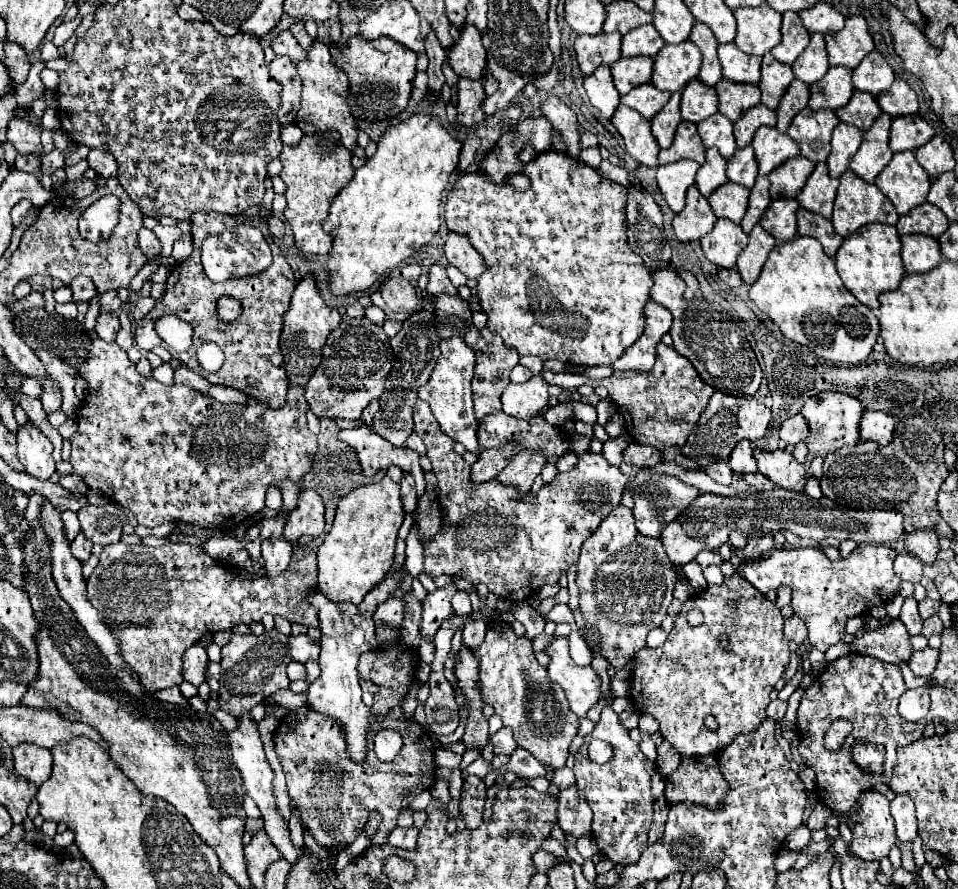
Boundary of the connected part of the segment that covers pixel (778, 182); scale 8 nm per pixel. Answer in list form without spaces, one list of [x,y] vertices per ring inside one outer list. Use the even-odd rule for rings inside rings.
[[[794,157],[786,163],[782,163],[778,169],[774,169],[774,173],[768,175],[770,179],[770,195],[772,199],[778,197],[796,197],[802,187],[806,185],[810,173],[814,171],[814,165],[810,159],[806,157]]]

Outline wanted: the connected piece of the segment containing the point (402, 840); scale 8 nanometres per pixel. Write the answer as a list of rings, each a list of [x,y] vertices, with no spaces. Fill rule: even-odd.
[[[396,827],[388,833],[388,843],[400,849],[414,849],[416,845],[416,837],[418,837],[418,829],[416,827]]]

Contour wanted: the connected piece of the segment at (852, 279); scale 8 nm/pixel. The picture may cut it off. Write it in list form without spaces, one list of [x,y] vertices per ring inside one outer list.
[[[870,223],[844,239],[834,261],[836,261],[838,275],[842,277],[846,289],[852,291],[852,295],[866,307],[878,309],[878,295],[884,291],[896,289],[904,277],[900,253],[902,253],[902,245],[900,245],[900,235],[896,227]]]

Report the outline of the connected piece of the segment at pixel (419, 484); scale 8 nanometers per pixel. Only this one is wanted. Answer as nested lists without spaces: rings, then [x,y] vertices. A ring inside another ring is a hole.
[[[360,425],[360,427],[354,427],[354,429],[342,429],[338,433],[338,439],[344,441],[346,445],[350,445],[356,451],[358,461],[362,465],[362,473],[366,477],[372,477],[376,471],[380,471],[384,467],[398,465],[398,467],[402,467],[402,471],[414,473],[418,495],[424,493],[424,487],[426,487],[424,471],[418,463],[416,451],[412,451],[408,447],[390,445],[386,439],[376,435],[366,425]]]

